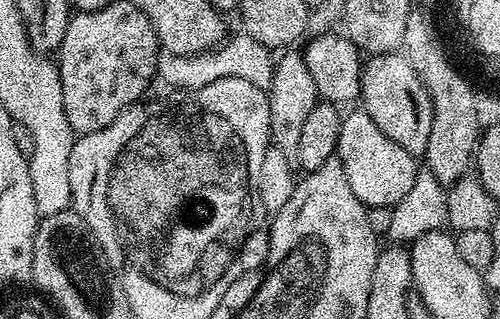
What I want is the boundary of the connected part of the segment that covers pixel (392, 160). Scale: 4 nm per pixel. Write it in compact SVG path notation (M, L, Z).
M352 109L340 120L338 145L335 158L342 161L342 169L346 169L346 181L350 181L350 189L354 189L354 197L362 201L369 209L384 207L391 209L395 203L402 201L402 196L414 185L414 177L418 170L417 160L402 145L394 145L378 125L363 109Z

